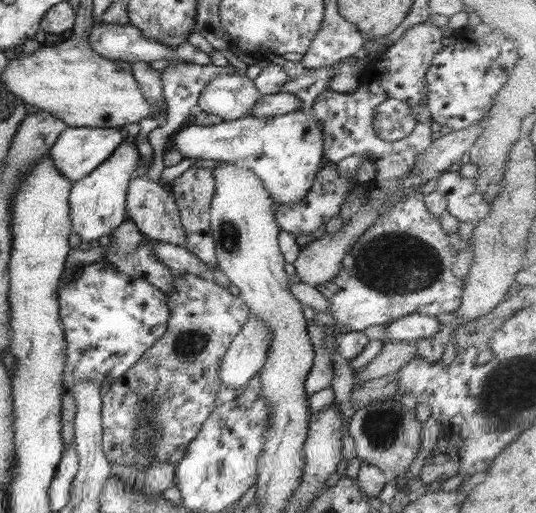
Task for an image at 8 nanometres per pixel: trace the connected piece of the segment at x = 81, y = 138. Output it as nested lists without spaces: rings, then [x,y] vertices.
[[[67,127],[53,142],[49,153],[52,155],[55,167],[63,172],[72,184],[76,184],[110,158],[125,138],[124,131],[114,128]]]

